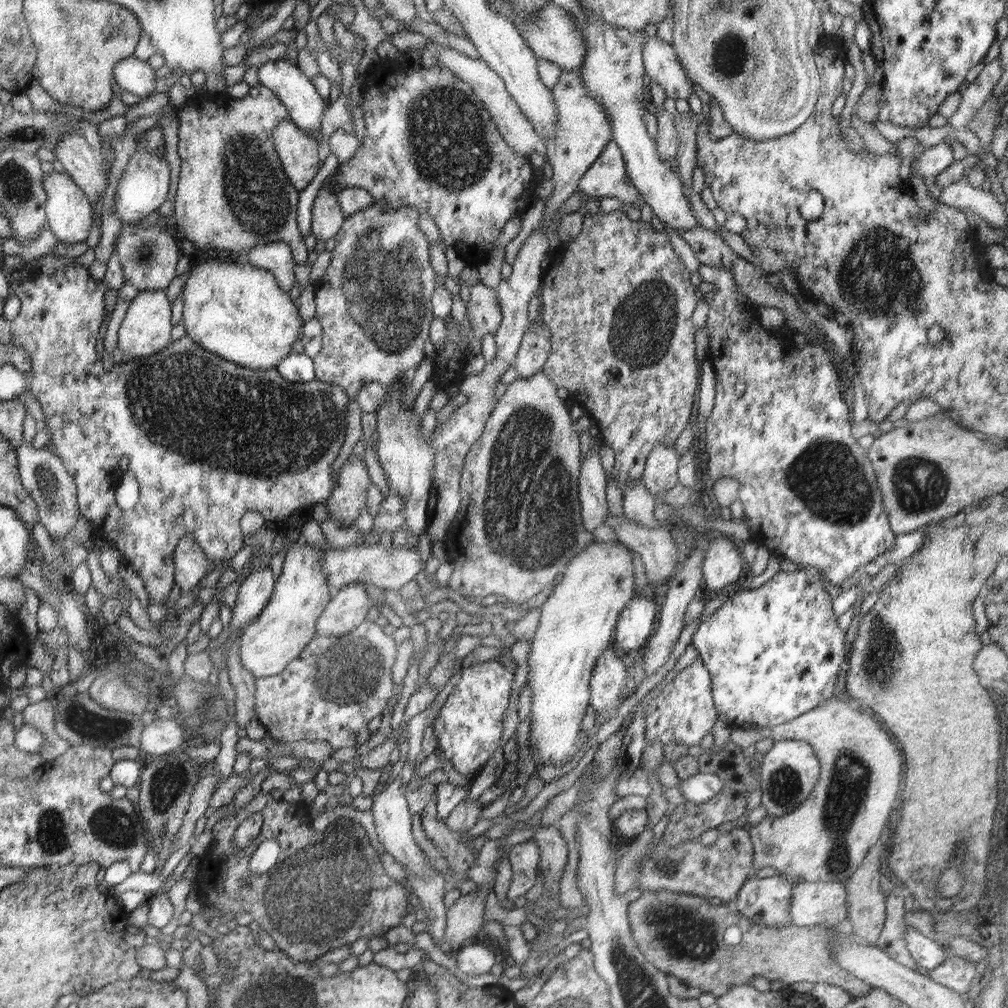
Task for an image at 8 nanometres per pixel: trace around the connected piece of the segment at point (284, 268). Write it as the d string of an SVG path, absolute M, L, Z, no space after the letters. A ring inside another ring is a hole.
M273 242L265 245L256 245L248 249L245 254L240 253L239 259L246 260L260 270L269 270L275 273L281 289L290 292L294 284L295 260L291 248L285 242Z

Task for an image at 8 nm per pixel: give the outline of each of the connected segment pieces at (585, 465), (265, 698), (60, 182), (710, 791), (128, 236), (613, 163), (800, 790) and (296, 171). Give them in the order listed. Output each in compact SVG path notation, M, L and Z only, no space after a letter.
M594 449L587 452L581 461L578 477L580 514L584 528L592 533L605 522L609 513L605 489L607 476L600 455Z
M368 619L361 622L356 626L354 630L343 634L342 636L326 636L318 635L314 637L313 641L309 642L308 648L301 653L301 656L292 662L292 664L285 670L284 673L278 674L278 676L266 676L264 678L255 678L254 698L257 700L254 703L254 710L256 711L257 720L259 721L273 739L281 740L285 743L293 743L296 741L308 741L308 740L322 740L327 742L332 747L333 752L336 750L342 750L342 748L348 748L348 746L356 746L356 738L358 738L358 732L374 718L374 716L382 715L384 708L378 708L372 706L372 698L376 700L382 700L382 706L386 706L386 702L390 700L392 696L392 676L390 676L390 670L394 666L394 660L396 660L396 654L398 654L398 646L394 642L392 636L388 636L384 632L383 628L380 628L378 624L374 624L374 621Z
M50 171L44 174L46 200L45 215L46 226L52 234L64 244L76 244L87 240L90 230L92 230L94 210L89 196L82 188L78 187L68 173Z
M697 772L679 781L679 788L686 800L703 803L712 800L724 788L724 781L712 773Z
M124 223L115 242L114 254L123 264L125 282L140 291L166 290L172 278L176 278L176 262L180 258L180 250L174 238L166 234L166 227L157 224L144 227L139 223Z
M611 140L582 176L578 190L591 200L616 198L638 207L642 197L629 179L621 148Z
M796 739L775 740L772 748L763 753L759 765L761 804L768 811L769 817L780 817L794 812L816 786L821 769L814 749L807 742Z
M290 120L283 121L273 131L277 154L286 174L297 190L304 190L320 168L318 142L296 128Z

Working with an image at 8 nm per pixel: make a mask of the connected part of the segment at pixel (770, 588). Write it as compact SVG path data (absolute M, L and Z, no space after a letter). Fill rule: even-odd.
M802 567L802 570L796 571L795 573L779 571L763 586L752 590L750 588L744 588L737 592L727 602L724 602L716 610L715 614L712 614L706 621L701 623L699 629L696 629L691 643L698 650L699 658L702 659L702 662L706 665L706 671L710 674L712 680L711 693L716 710L718 710L719 715L726 720L730 727L736 726L743 728L744 724L755 724L758 727L764 728L778 726L785 722L790 722L794 718L798 718L801 714L810 712L815 706L818 706L834 694L838 673L841 672L842 664L846 662L844 660L845 632L838 628L836 621L838 617L835 616L832 606L834 600L829 595L829 592L827 592L827 589L824 589L826 580L828 581L826 575L820 569L814 567Z

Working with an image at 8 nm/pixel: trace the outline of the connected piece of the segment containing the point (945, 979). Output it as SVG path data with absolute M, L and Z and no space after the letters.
M948 954L948 958L944 959L940 966L932 970L923 970L923 972L930 972L929 977L934 982L962 993L972 982L975 965L976 963L962 959L962 957Z

